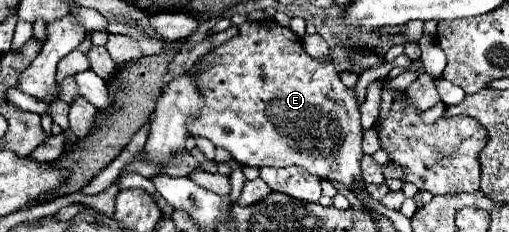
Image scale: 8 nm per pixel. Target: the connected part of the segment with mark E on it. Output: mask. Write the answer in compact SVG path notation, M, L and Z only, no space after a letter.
M259 20L259 22L245 22L239 26L239 34L233 36L231 40L223 42L221 46L217 46L215 50L211 50L207 56L203 56L197 66L195 66L195 82L197 82L197 90L199 94L203 96L203 108L197 112L195 118L191 118L187 122L187 132L189 136L197 138L207 138L211 140L215 146L221 146L225 148L233 160L237 160L239 164L243 166L257 166L257 168L263 168L263 166L303 166L307 168L309 174L317 174L319 178L327 178L327 180L337 180L345 186L351 188L353 182L363 182L361 178L361 158L363 158L363 150L361 150L361 138L363 138L363 128L361 128L361 122L359 122L359 108L357 108L357 100L355 100L355 94L353 90L349 90L337 70L333 68L331 62L315 62L315 58L311 58L303 46L301 46L301 40L297 38L295 32L291 32L289 28L283 28L281 24L277 24L275 20Z

